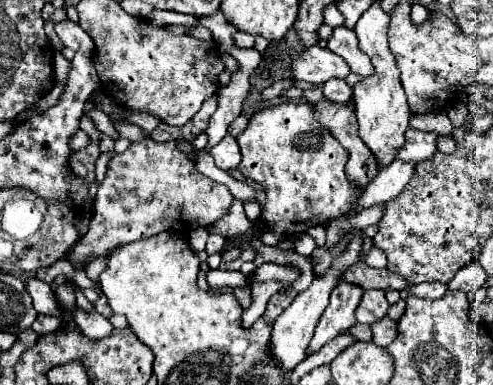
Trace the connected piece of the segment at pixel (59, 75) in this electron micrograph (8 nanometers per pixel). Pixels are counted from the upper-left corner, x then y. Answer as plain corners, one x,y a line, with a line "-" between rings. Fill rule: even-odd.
56,55
56,63
54,63
54,73
56,73
56,79
58,81
62,81
62,83
66,83
66,79
68,79
68,73
70,73
70,61
66,61
62,55

